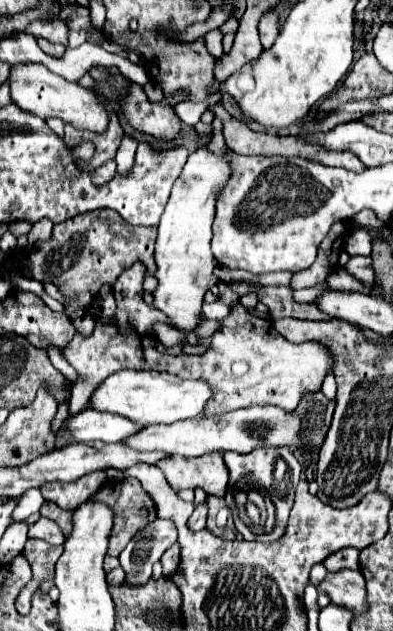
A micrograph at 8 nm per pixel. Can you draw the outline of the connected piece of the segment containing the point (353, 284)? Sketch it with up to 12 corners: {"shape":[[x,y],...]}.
{"shape":[[346,269],[330,273],[326,283],[338,291],[370,295],[374,287],[354,279]]}

